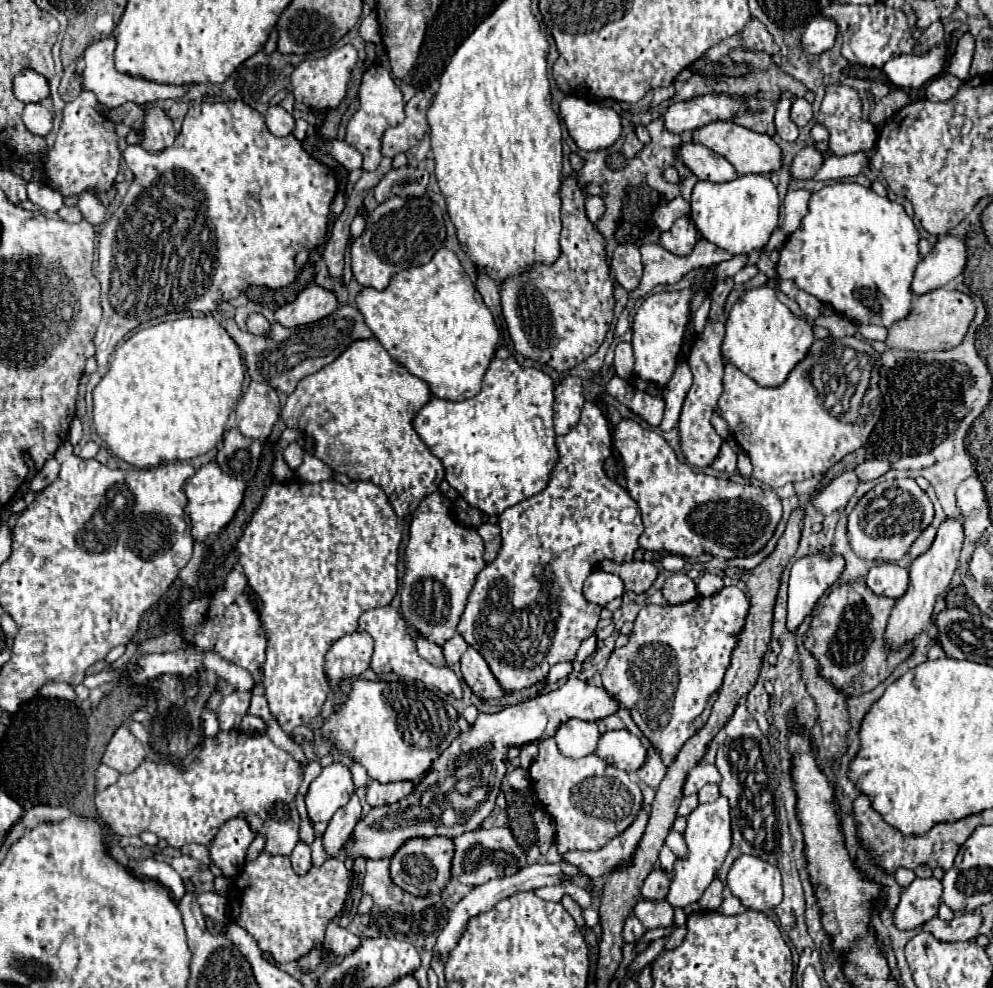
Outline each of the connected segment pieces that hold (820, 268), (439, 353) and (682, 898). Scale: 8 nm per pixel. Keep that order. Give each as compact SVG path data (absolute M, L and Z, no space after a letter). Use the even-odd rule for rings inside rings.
M839 181L823 187L809 197L807 215L801 219L799 229L793 231L781 247L777 277L793 281L795 287L815 295L823 303L829 303L837 313L845 315L853 323L875 323L889 327L909 313L909 287L915 267L921 261L917 243L917 227L899 203L887 197L879 197L875 191L859 183Z
M439 249L429 263L393 275L389 287L383 291L377 291L373 287L361 289L355 297L355 305L361 311L365 325L373 331L373 337L385 347L393 361L403 365L411 375L425 381L435 397L447 401L463 401L479 393L481 379L499 343L499 329L491 311L483 303L473 281L465 275L465 269L453 251Z
M719 797L713 803L699 805L689 817L687 817L687 855L681 861L675 861L671 871L671 885L667 901L673 907L687 907L689 903L695 903L701 899L703 891L709 887L709 883L715 879L719 867L725 861L725 855L731 847L731 815L729 815L729 801L725 797Z

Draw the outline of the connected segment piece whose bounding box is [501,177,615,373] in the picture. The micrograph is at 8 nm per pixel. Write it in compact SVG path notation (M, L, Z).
M575 177L563 179L561 201L563 201L561 257L551 267L535 265L531 271L525 271L517 277L509 277L501 285L501 293L503 293L503 317L509 327L509 335L513 339L515 351L525 355L533 363L539 361L541 365L549 365L555 371L565 373L599 349L611 325L615 301L613 301L613 281L609 277L609 265L607 265L607 255L605 255L605 239L585 215L585 205L583 205L585 191L583 187L577 185Z

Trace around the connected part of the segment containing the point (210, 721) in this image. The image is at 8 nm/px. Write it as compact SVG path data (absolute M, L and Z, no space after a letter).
M205 709L205 711L203 711L203 729L205 729L205 735L207 735L209 739L217 739L219 721L217 721L217 715L215 715L211 709Z

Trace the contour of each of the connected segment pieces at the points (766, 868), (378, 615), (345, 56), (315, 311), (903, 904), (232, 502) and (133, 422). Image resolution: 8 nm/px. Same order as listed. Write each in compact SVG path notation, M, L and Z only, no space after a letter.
M753 855L735 859L727 873L727 887L747 909L755 911L769 911L783 899L779 869Z
M387 605L387 607L377 607L377 609L365 611L359 619L359 629L367 631L375 639L375 653L371 659L371 669L377 675L397 673L397 675L407 677L407 681L421 681L425 685L437 687L439 691L443 691L447 695L453 695L455 699L461 699L461 695L463 695L461 679L449 667L433 667L431 663L427 663L425 659L419 657L419 653L415 649L415 639L411 637L407 623L403 621L403 617L397 609Z
M345 45L333 53L329 53L323 59L315 59L315 61L303 61L291 75L291 85L293 85L293 95L299 103L309 105L315 111L325 111L325 109L333 109L341 103L341 99L345 97L347 91L347 83L349 83L349 75L357 63L357 51L351 45Z
M311 283L297 295L295 301L279 307L275 313L275 319L283 327L307 325L323 319L325 315L331 315L333 311L337 311L339 305L341 303L337 301L337 295L333 291Z
M935 877L915 879L903 889L899 905L893 911L893 923L899 931L913 931L937 915L941 899L941 883Z
M215 461L197 469L197 473L185 483L183 489L185 489L185 495L189 499L185 511L191 517L195 541L207 541L207 537L217 535L233 519L233 513L239 509L239 505L243 501L243 481L225 475L217 467Z
M213 315L177 319L141 329L115 349L109 371L93 389L95 431L113 455L139 469L193 459L215 449L223 439L229 415L241 397L243 377L245 371L239 347Z

